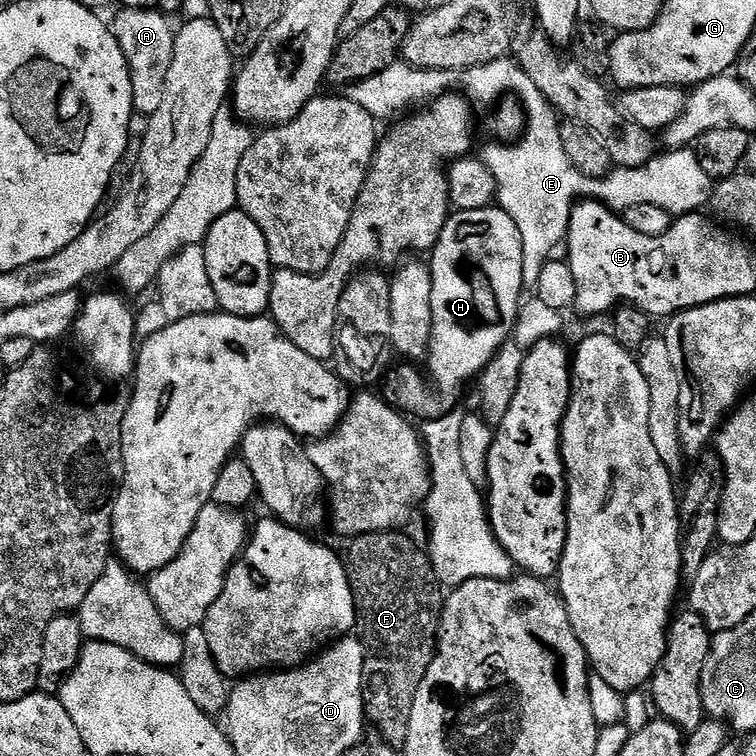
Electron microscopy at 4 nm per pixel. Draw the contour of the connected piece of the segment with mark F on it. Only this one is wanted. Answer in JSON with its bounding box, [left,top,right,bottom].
[346,530,446,746]

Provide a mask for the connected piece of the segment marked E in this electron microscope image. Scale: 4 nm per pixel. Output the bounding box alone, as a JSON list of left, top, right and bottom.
[460,58,714,289]

